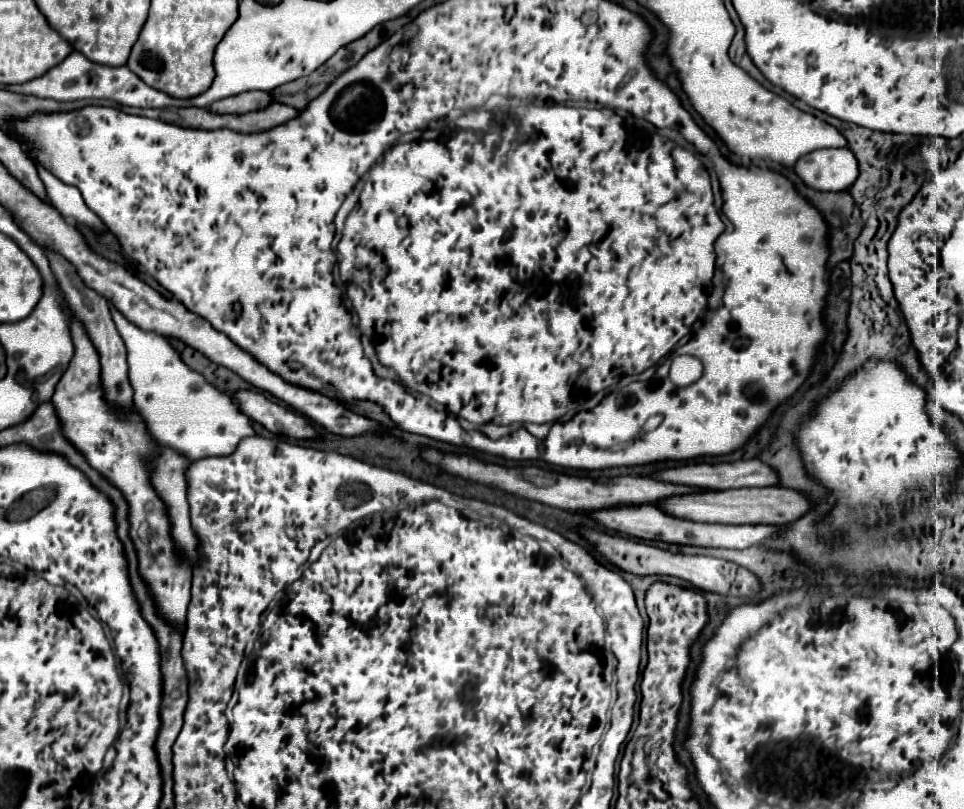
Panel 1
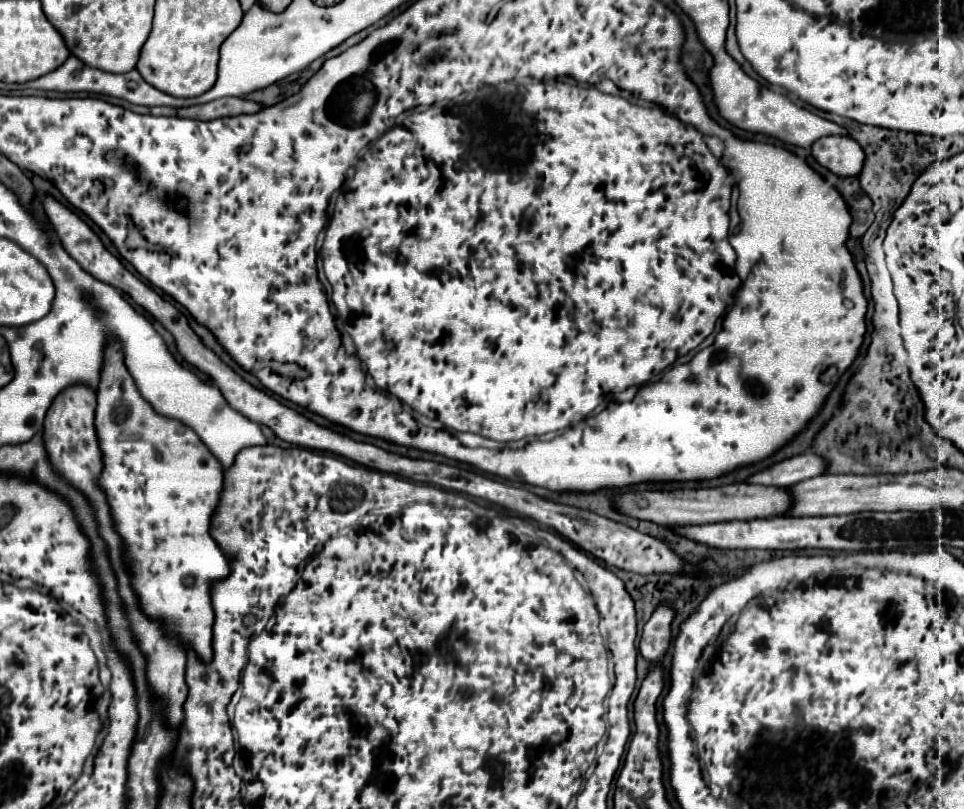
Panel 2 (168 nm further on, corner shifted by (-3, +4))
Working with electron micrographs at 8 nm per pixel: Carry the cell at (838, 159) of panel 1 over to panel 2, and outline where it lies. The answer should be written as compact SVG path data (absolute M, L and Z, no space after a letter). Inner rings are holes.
M829 136L811 146L815 160L835 176L859 176L863 168L863 150L849 136Z

